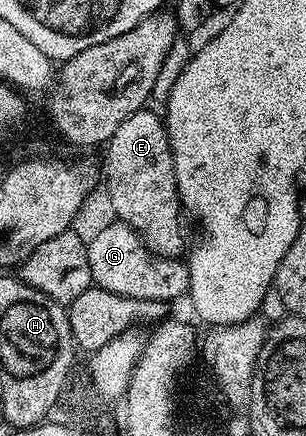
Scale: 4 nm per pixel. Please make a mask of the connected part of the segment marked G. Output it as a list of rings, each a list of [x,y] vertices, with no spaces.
[[[113,223],[104,225],[94,237],[89,237],[86,253],[91,281],[97,287],[124,298],[167,302],[178,300],[181,296],[183,299],[190,290],[189,263],[173,256],[157,256],[127,224]]]

